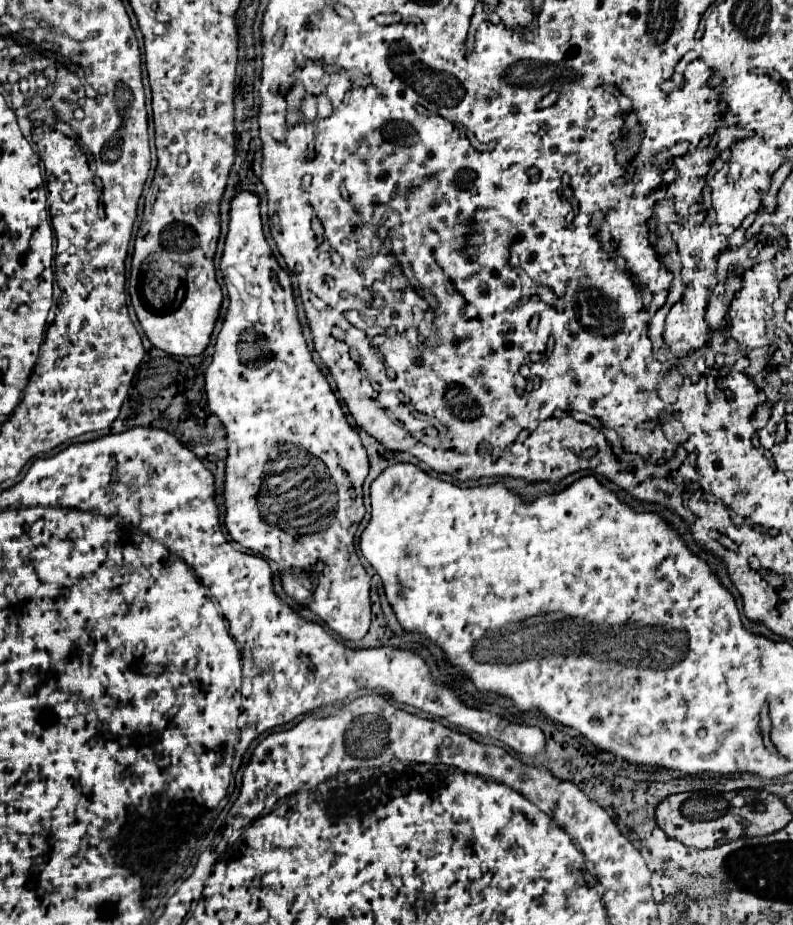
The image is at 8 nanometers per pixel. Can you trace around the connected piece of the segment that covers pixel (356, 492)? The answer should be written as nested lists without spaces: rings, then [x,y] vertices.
[[[241,191],[235,195],[235,199],[231,201],[231,211],[229,211],[229,233],[227,233],[227,241],[225,241],[225,251],[221,257],[221,273],[229,291],[229,311],[227,317],[223,321],[223,329],[217,337],[215,343],[215,353],[213,353],[213,361],[205,373],[205,391],[207,391],[207,405],[209,411],[215,413],[223,427],[227,429],[227,447],[229,447],[229,457],[227,457],[227,473],[225,473],[225,507],[227,507],[227,515],[225,515],[225,525],[229,529],[229,535],[233,537],[233,541],[237,541],[239,545],[243,545],[245,549],[259,553],[265,559],[271,559],[279,565],[281,575],[293,583],[293,599],[297,599],[299,603],[303,603],[305,607],[309,607],[313,613],[317,613],[335,633],[339,633],[343,639],[347,641],[359,641],[367,635],[369,631],[369,623],[371,623],[371,603],[369,603],[369,585],[371,585],[371,577],[367,575],[365,567],[361,565],[355,547],[353,547],[353,539],[355,533],[359,529],[359,521],[363,521],[365,517],[365,505],[363,505],[363,481],[369,473],[369,459],[365,453],[365,447],[361,445],[359,433],[355,429],[349,427],[339,399],[335,397],[335,393],[331,391],[321,367],[313,361],[311,351],[307,347],[307,341],[303,337],[301,331],[301,323],[297,317],[297,305],[295,305],[295,297],[293,297],[293,285],[291,285],[291,277],[287,271],[283,271],[279,267],[279,263],[275,261],[271,247],[265,241],[263,229],[261,229],[261,217],[259,217],[259,199],[253,193]]]

